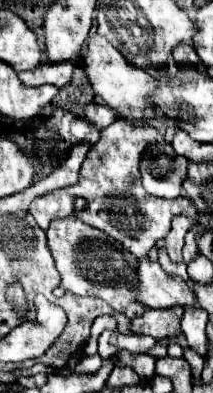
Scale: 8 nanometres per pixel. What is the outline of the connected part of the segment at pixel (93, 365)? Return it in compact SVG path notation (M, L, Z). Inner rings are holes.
M96 353L95 355L84 357L79 361L75 368L75 372L85 373L85 374L93 374L96 373L100 367L102 366L103 359L101 356Z

